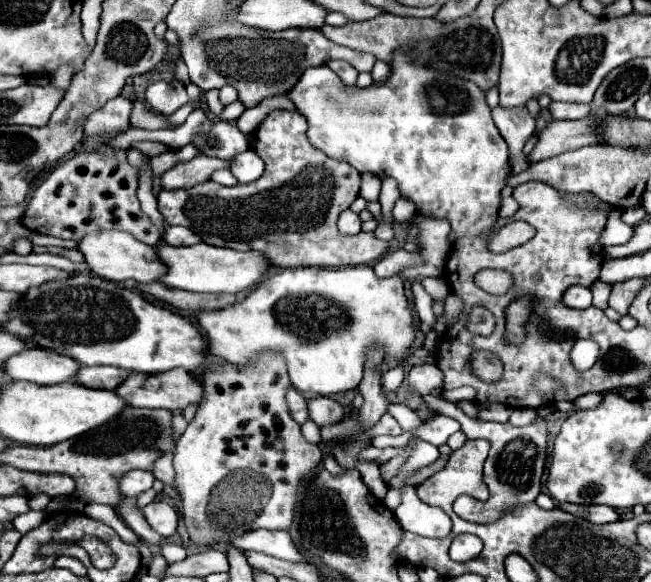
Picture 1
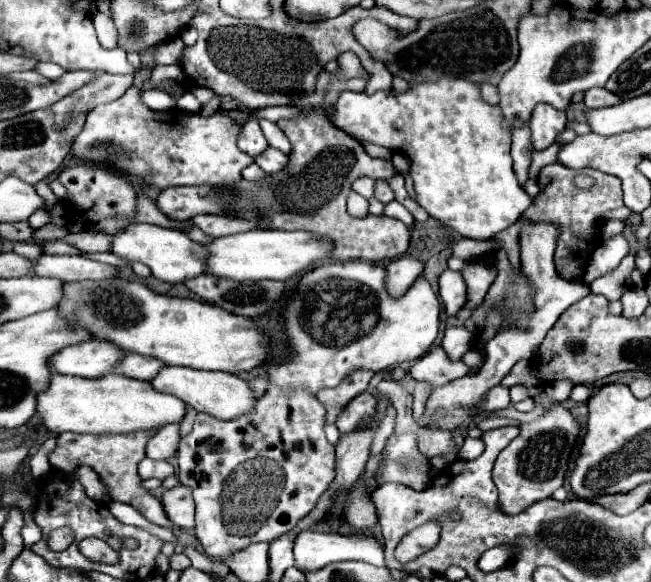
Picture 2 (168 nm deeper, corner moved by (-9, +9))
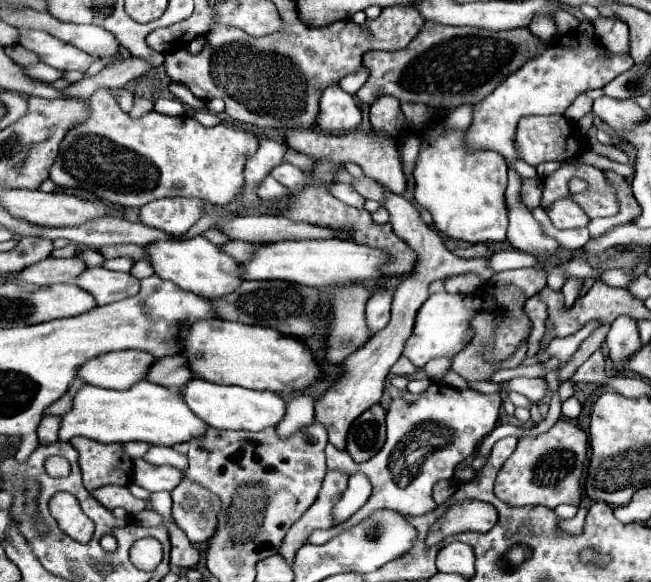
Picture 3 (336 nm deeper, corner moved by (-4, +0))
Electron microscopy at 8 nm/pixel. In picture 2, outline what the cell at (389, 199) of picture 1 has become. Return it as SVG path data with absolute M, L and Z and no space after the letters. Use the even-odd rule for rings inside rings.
M394 152L392 155L392 163L394 165L394 168L396 172L400 174L405 174L405 172L409 172L410 170L410 160L409 158L401 153L401 152Z

